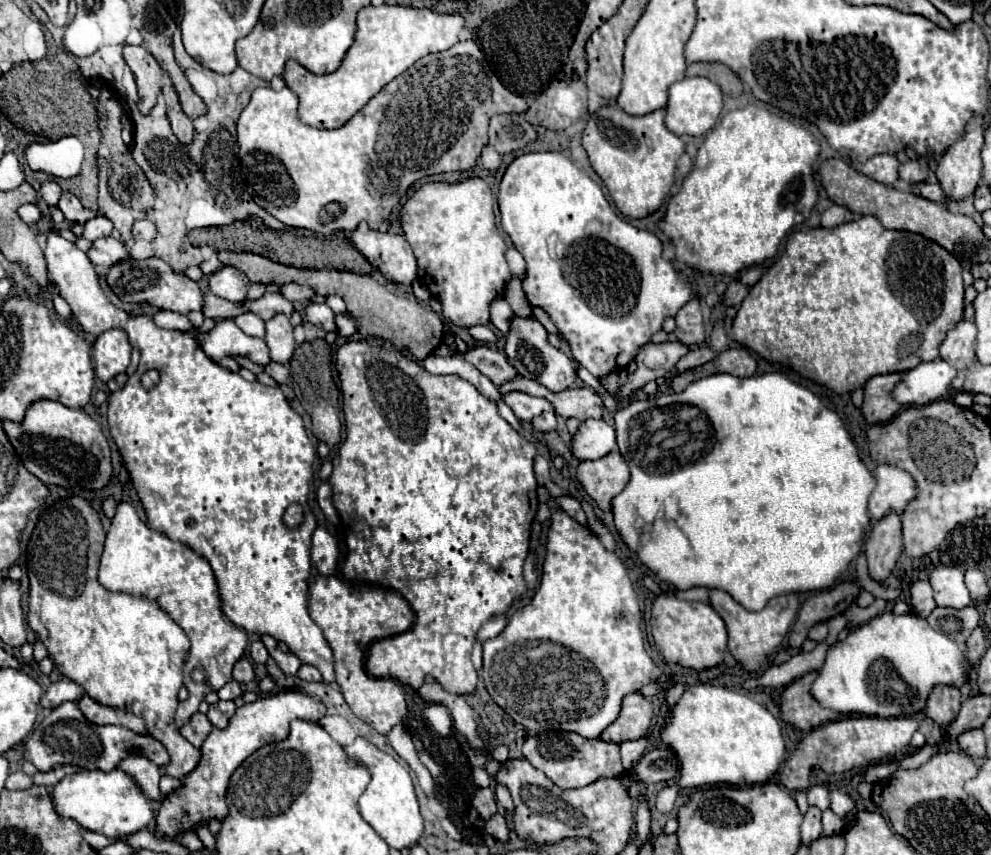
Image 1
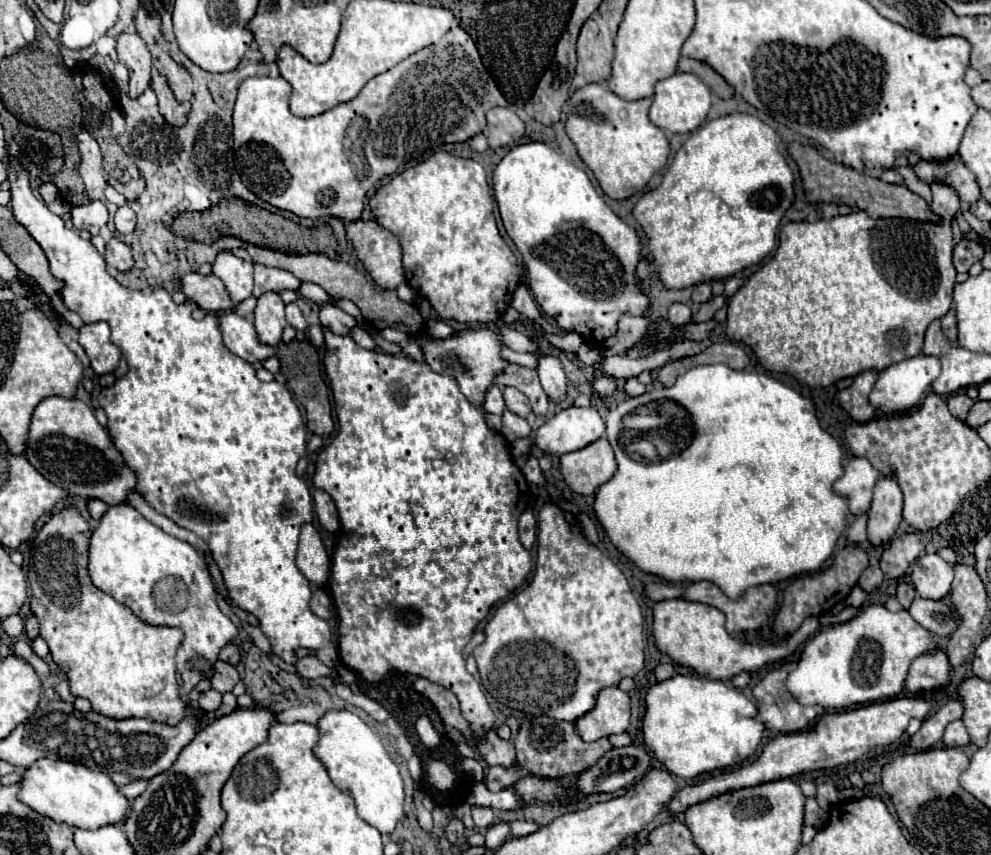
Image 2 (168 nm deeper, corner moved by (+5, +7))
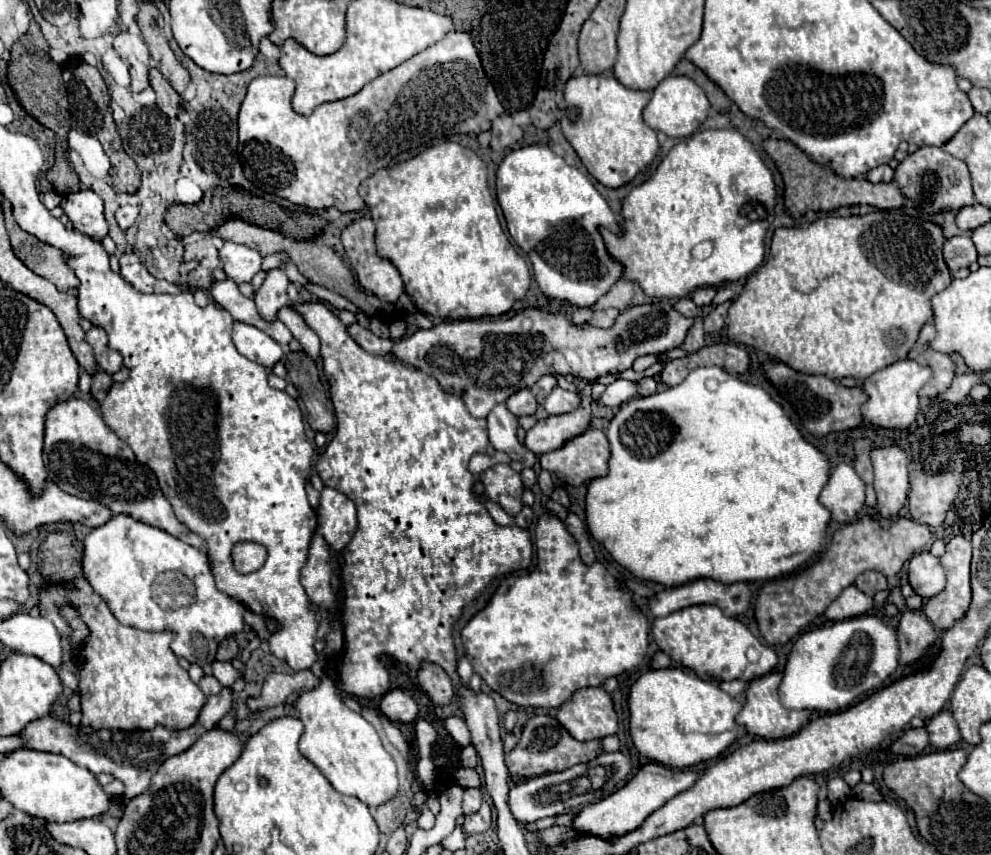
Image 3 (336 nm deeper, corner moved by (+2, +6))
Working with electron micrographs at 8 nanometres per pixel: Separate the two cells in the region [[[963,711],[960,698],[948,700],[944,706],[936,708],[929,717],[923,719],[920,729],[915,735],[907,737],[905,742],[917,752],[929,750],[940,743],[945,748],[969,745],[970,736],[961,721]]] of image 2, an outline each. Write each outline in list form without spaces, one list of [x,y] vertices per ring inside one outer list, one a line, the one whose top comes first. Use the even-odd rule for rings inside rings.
[[[960,698],[948,700],[944,706],[936,708],[929,717],[923,719],[920,729],[915,735],[906,739],[908,746],[917,752],[926,751],[940,745],[944,730],[954,720],[961,720],[964,707]]]
[[[954,720],[946,726],[941,740],[942,747],[963,748],[969,743],[971,743],[970,736],[961,720]]]

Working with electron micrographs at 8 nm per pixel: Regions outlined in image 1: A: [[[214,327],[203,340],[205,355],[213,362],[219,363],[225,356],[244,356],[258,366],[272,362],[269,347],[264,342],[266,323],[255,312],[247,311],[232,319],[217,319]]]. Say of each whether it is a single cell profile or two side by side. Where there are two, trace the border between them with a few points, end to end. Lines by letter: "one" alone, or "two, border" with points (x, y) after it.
A: two, border (231, 319), (247, 334), (263, 339)

